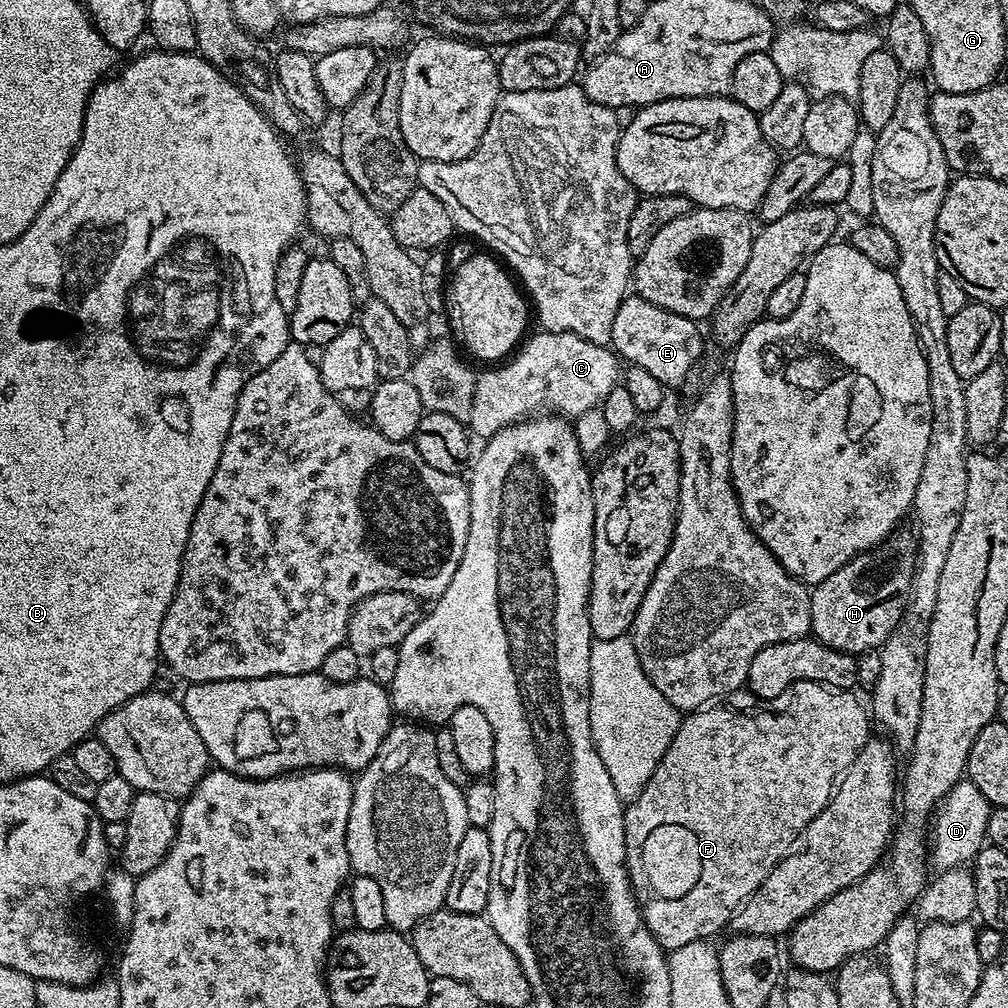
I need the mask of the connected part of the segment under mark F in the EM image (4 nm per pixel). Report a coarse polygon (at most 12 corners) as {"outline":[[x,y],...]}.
{"outline":[[855,691],[681,719],[624,810],[661,948],[727,929],[870,739]]}

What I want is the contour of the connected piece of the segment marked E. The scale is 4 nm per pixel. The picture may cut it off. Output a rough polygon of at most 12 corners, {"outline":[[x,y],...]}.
{"outline":[[629,294],[610,347],[672,390],[704,352],[697,321]]}

